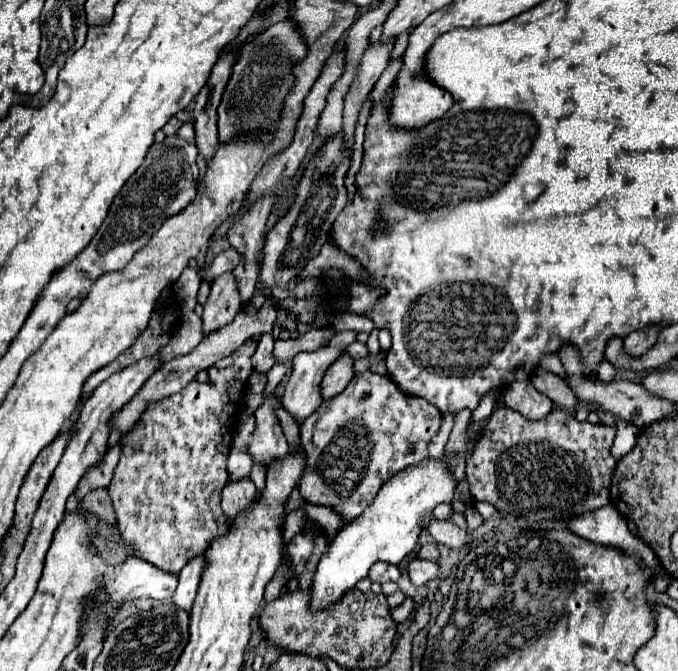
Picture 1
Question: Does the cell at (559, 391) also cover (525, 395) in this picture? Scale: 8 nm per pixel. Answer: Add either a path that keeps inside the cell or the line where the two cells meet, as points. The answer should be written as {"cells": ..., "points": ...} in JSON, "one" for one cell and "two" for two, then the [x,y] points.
{"cells":"two","points":[[530,382],[530,384],[535,386],[535,388],[539,392],[541,392],[541,394],[545,394],[545,396],[548,396],[553,401],[554,406]]}

